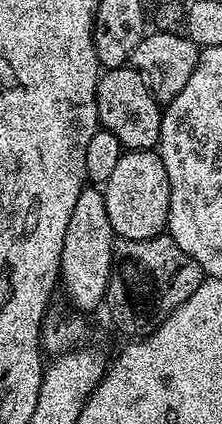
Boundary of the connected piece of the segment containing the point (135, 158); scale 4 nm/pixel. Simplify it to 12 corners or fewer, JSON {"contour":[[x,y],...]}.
{"contour":[[155,150],[120,154],[103,190],[129,240],[167,230],[169,176]]}

